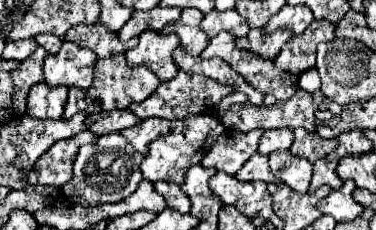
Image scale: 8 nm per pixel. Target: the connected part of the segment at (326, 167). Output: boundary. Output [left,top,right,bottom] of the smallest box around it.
[309,158,343,192]

